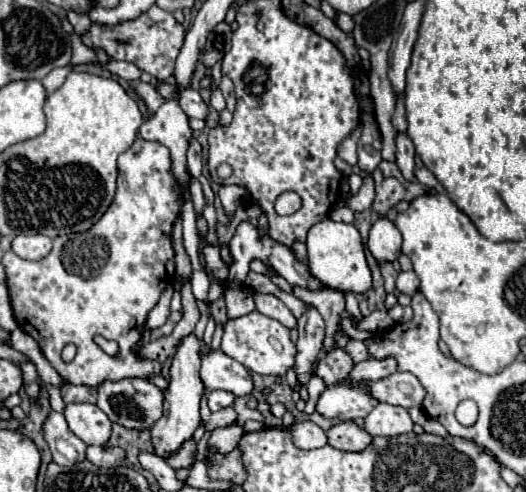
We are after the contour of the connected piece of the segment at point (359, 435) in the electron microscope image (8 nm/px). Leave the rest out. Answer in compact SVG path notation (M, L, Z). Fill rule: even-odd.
M343 422L333 426L327 432L327 438L329 438L329 446L343 452L359 452L373 442L373 438L353 422Z

